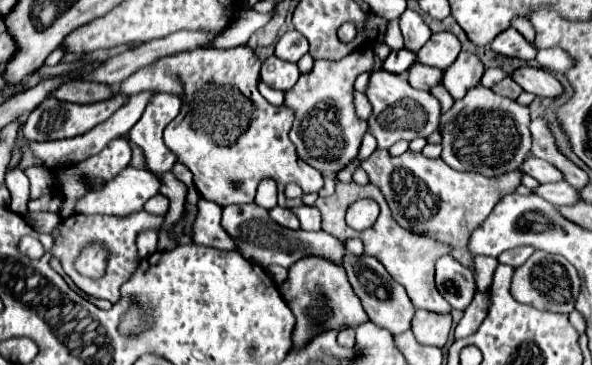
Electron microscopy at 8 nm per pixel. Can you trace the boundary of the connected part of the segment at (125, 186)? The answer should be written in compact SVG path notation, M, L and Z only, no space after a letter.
M128 165L102 191L86 193L74 205L76 213L84 215L130 215L160 191L160 179L146 169Z

